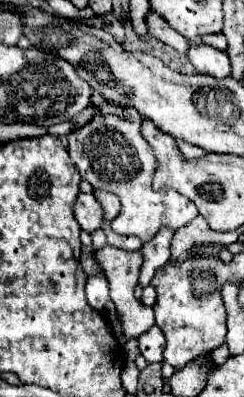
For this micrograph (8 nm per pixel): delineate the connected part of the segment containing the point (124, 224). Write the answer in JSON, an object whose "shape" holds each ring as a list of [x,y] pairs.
{"shape":[[[95,114],[93,120],[67,136],[67,150],[83,180],[87,180],[93,188],[101,188],[119,196],[121,212],[111,224],[113,230],[121,236],[139,236],[143,242],[149,242],[163,226],[177,230],[193,220],[199,212],[197,206],[177,190],[153,190],[151,182],[157,160],[153,158],[153,150],[141,136],[139,128],[141,120],[135,118]]]}

